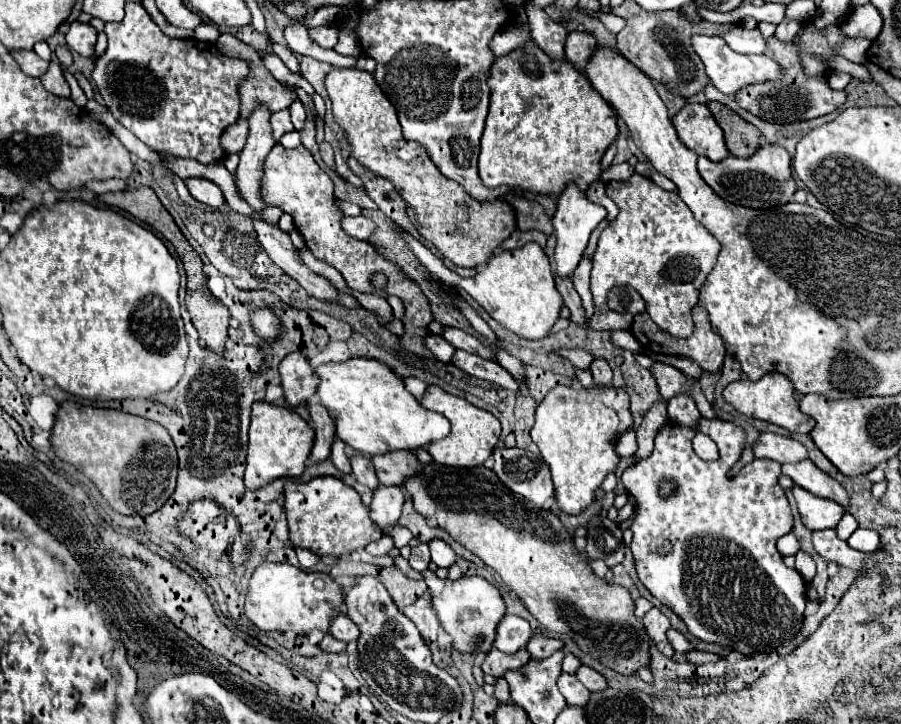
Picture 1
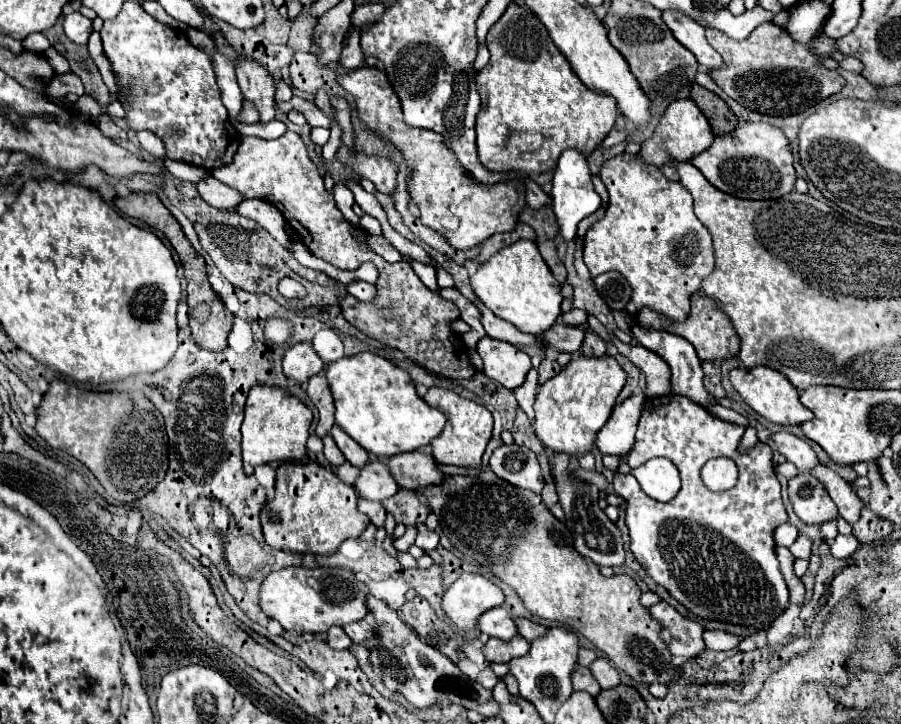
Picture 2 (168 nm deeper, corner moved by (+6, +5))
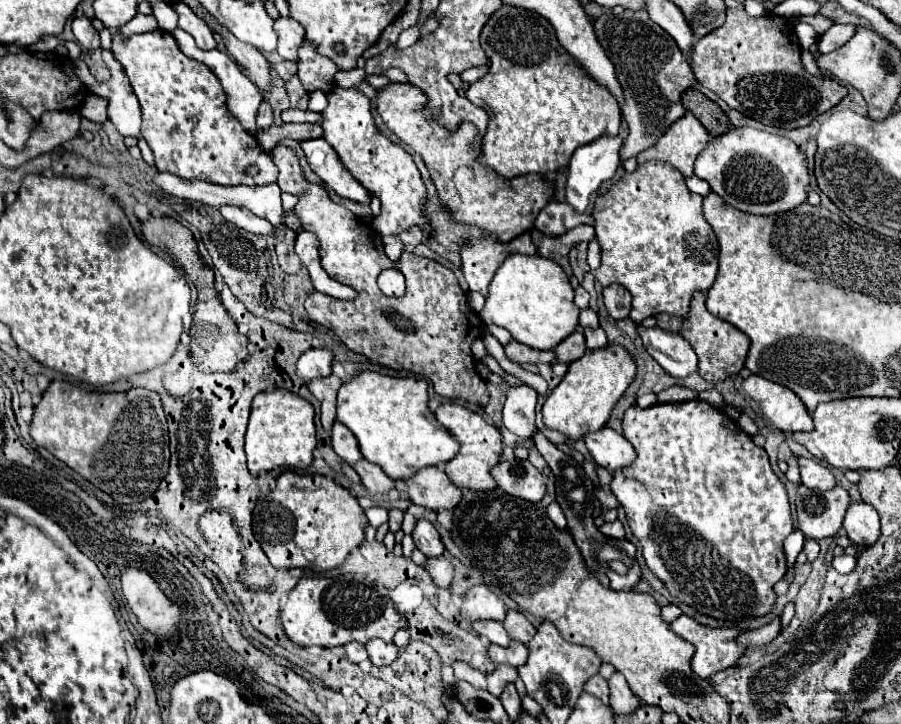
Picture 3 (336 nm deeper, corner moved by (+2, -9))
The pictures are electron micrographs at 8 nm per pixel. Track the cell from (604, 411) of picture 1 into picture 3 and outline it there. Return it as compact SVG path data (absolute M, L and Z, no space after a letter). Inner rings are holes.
M608 344L604 350L588 350L582 358L570 364L562 382L548 394L542 410L546 428L564 434L570 442L576 442L590 432L602 430L608 424L614 406L626 392L634 374L636 364L622 346Z

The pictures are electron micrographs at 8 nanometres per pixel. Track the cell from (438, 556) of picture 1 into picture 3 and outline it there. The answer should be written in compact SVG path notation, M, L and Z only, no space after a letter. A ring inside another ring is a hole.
M418 520L416 528L414 528L414 532L412 532L412 538L414 538L416 548L418 548L424 556L428 556L428 558L438 558L438 556L442 556L444 544L442 544L442 540L440 540L436 528L434 528L430 522Z

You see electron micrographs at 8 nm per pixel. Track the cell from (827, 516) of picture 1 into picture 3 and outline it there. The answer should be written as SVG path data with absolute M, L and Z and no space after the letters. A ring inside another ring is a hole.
M800 486L796 496L798 528L812 540L834 536L842 528L848 504L850 494L842 486L834 486L832 490L810 490Z

